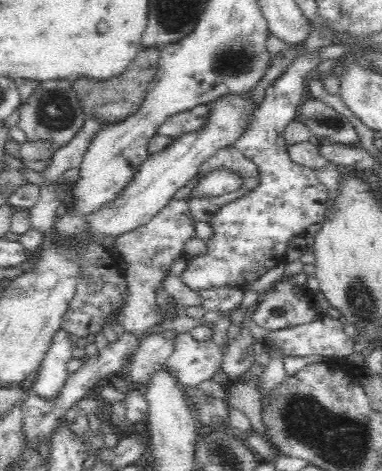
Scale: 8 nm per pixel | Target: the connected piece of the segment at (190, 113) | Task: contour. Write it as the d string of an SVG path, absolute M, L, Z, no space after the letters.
M207 104L196 105L190 110L178 112L178 114L169 116L157 128L157 133L166 135L174 140L182 133L190 134L192 131L197 131L203 127L207 119L209 108Z

